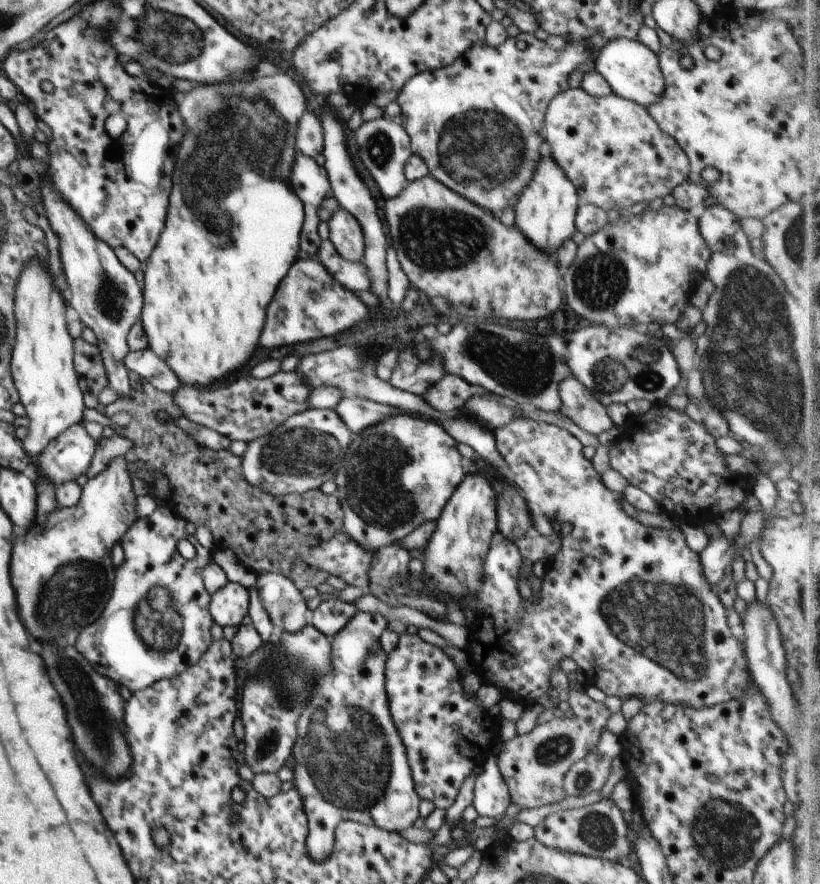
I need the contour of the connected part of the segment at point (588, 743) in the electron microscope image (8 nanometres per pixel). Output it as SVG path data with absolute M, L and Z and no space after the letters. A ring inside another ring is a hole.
M575 671L569 672L567 677L571 706L578 712L575 717L554 717L544 725L536 725L526 734L517 734L512 740L503 741L501 751L496 754L497 765L508 785L511 799L521 809L559 803L566 797L564 777L572 765L582 760L598 744L606 721L611 716L604 703L590 699L585 690L578 686Z

